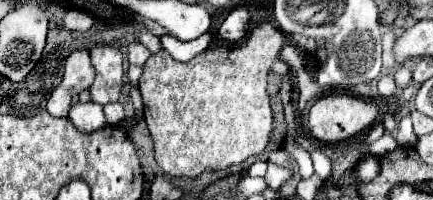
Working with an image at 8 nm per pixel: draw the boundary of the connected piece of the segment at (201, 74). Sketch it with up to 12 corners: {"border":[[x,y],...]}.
{"border":[[273,23],[139,79],[159,167],[195,179],[259,155]]}

